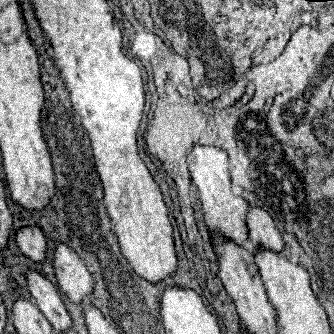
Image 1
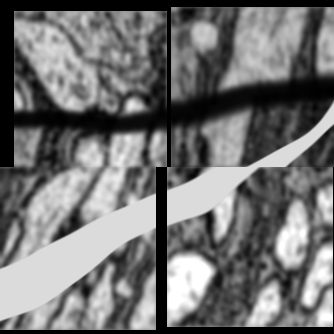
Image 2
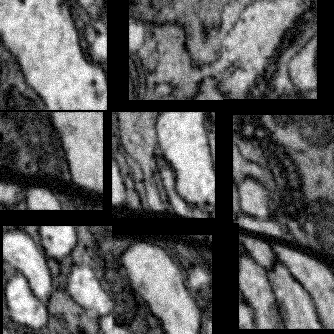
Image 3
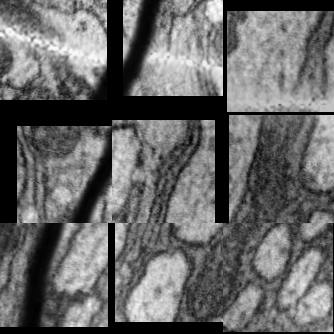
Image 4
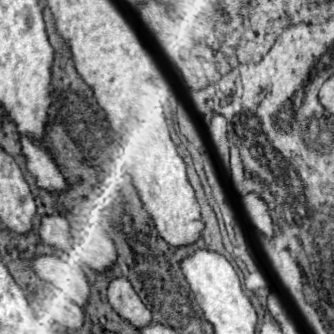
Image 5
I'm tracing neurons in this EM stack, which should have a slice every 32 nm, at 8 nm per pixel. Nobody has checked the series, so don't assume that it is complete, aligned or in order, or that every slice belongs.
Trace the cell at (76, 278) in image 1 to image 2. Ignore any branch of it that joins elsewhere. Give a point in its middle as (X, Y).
(290, 250)

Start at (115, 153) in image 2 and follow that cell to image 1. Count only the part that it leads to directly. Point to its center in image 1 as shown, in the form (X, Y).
(226, 215)

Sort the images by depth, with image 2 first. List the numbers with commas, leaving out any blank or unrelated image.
2, 3, 5, 4, 1

